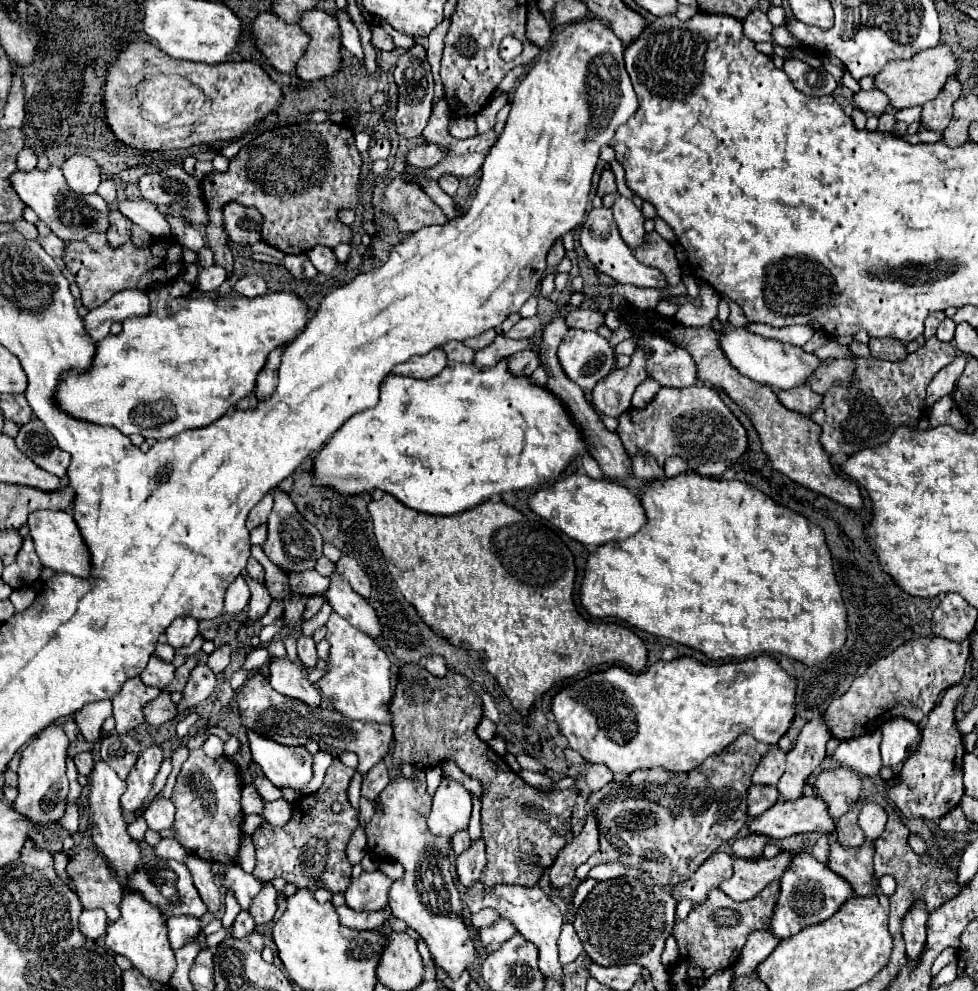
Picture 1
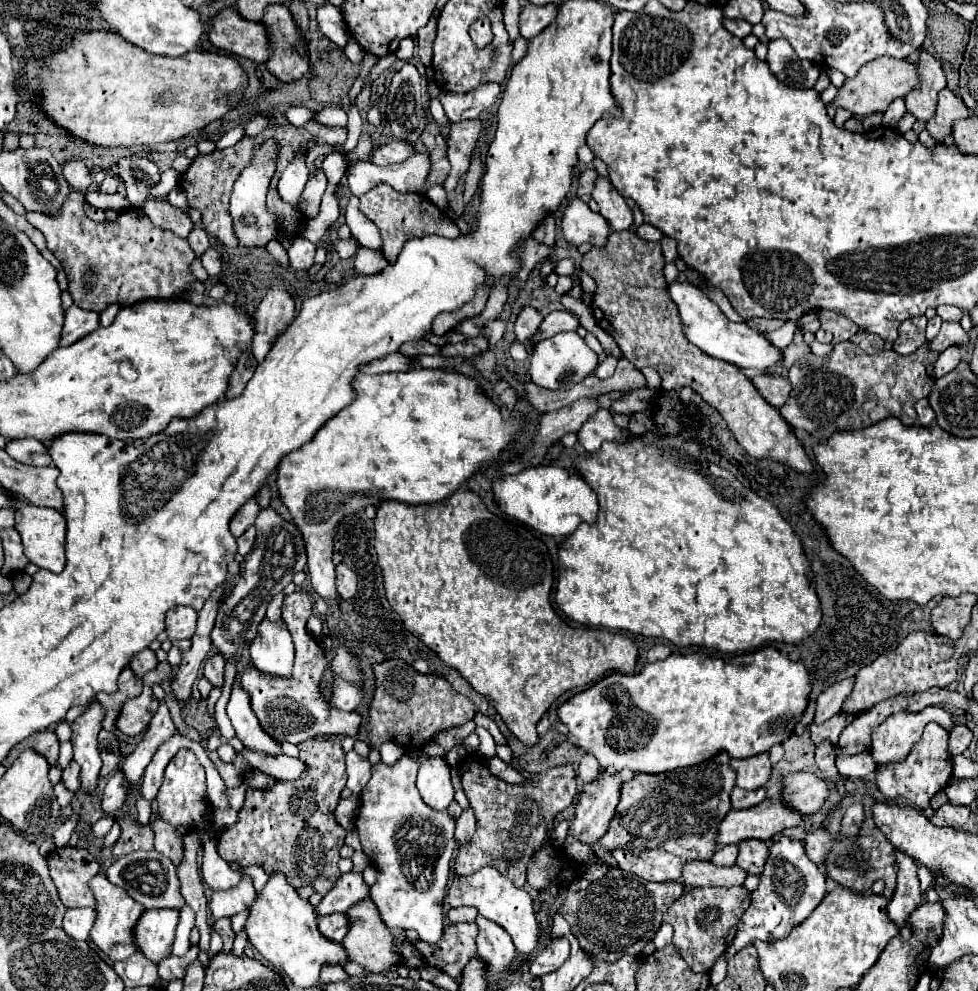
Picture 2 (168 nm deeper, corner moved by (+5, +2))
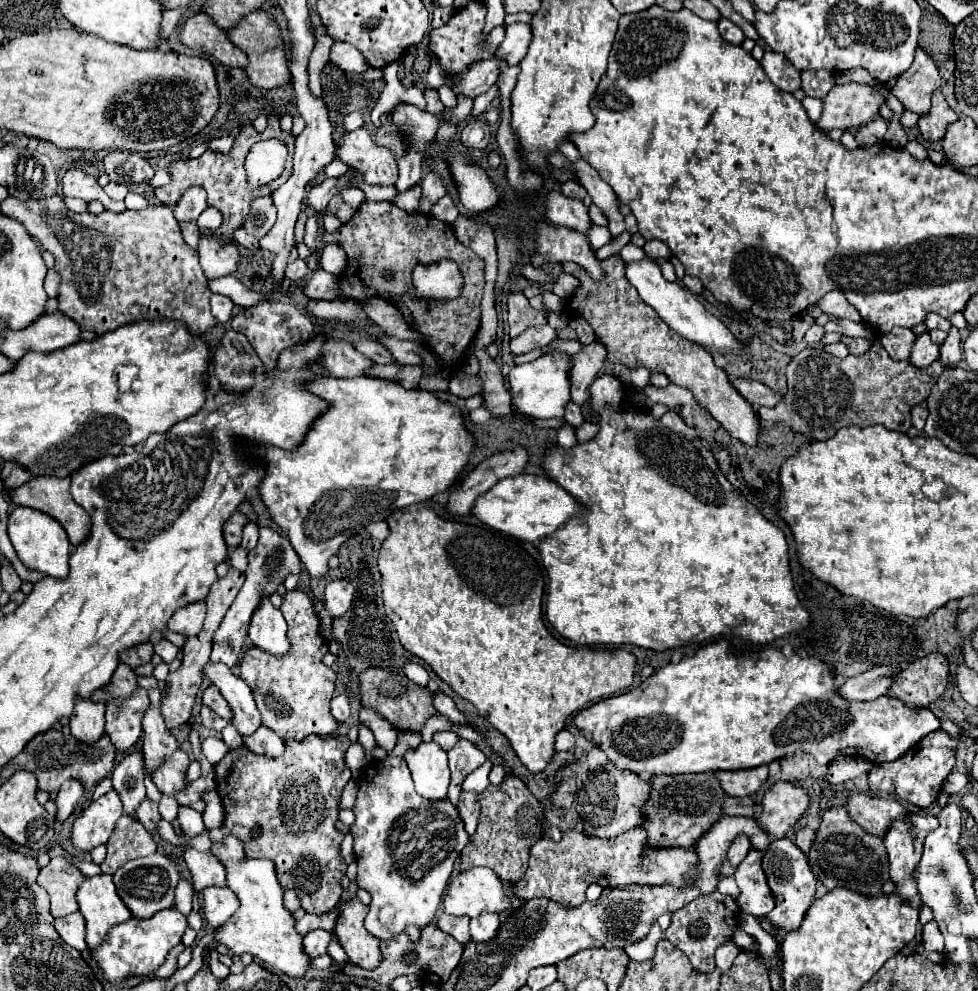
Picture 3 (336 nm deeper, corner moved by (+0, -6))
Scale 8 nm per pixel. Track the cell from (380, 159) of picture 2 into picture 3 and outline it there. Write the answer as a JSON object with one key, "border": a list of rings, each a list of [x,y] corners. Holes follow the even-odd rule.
{"border":[[[364,128],[336,140],[336,158],[362,172],[366,184],[392,186],[398,178],[398,166],[390,150],[376,146]]]}

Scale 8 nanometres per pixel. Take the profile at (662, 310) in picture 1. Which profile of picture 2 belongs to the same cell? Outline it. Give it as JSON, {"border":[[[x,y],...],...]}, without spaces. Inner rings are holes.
{"border":[[[673,282],[669,284],[669,294],[679,308],[687,340],[693,342],[697,348],[701,348],[705,354],[735,364],[739,368],[757,370],[761,374],[769,372],[773,366],[777,366],[783,360],[783,350],[773,346],[765,334],[747,328],[743,322],[731,322],[721,312],[721,308],[713,300],[709,300],[697,286],[689,282]]]}

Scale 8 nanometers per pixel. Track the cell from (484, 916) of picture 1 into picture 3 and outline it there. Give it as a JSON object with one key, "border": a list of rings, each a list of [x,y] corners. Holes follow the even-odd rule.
{"border":[[[440,914],[438,920],[436,920],[436,926],[442,932],[450,934],[462,946],[470,940],[469,923],[470,918],[468,916],[448,916],[448,914]]]}

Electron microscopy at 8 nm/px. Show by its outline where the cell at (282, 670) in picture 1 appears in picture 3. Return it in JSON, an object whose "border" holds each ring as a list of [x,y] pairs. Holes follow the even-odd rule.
{"border":[[[264,596],[260,600],[256,614],[252,614],[248,638],[258,648],[262,648],[274,656],[284,656],[290,648],[288,638],[286,638],[286,620],[282,618],[280,610],[270,604],[268,596]]]}

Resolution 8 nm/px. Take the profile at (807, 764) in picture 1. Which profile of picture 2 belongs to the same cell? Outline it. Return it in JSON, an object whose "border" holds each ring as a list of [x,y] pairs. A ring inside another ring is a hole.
{"border":[[[847,678],[843,682],[837,682],[833,686],[829,686],[819,698],[817,698],[817,708],[815,708],[815,724],[823,724],[825,720],[829,720],[831,716],[841,712],[841,704],[847,698],[847,694],[853,688],[853,678]]]}

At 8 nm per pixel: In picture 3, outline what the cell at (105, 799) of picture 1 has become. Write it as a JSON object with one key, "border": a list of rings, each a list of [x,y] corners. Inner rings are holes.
{"border":[[[76,698],[76,706],[70,718],[70,732],[74,738],[92,744],[104,734],[104,704]]]}

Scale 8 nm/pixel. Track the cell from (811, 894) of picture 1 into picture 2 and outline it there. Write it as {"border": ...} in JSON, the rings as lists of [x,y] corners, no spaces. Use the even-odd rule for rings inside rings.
{"border":[[[781,836],[769,848],[771,848],[771,854],[767,858],[761,884],[753,892],[751,906],[747,908],[743,920],[739,922],[739,930],[733,944],[727,948],[727,960],[733,958],[739,950],[751,946],[755,940],[775,942],[779,938],[787,938],[787,934],[805,918],[809,918],[811,912],[827,896],[825,874],[819,870],[819,866],[815,866],[807,858],[801,840]]]}

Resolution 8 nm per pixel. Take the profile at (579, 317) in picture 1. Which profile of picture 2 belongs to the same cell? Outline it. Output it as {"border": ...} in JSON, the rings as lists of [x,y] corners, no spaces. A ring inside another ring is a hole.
{"border":[[[555,310],[555,312],[549,312],[539,328],[539,334],[537,338],[543,340],[543,338],[551,338],[559,332],[567,332],[567,330],[577,330],[581,324],[579,324],[579,318],[567,310]]]}

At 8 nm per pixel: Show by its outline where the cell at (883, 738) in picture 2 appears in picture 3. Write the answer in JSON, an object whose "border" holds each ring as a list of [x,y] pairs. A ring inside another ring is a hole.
{"border":[[[716,640],[716,642],[700,648],[692,658],[682,658],[678,664],[668,664],[668,666],[656,670],[648,680],[644,680],[638,688],[632,688],[626,694],[606,698],[606,700],[600,700],[600,702],[592,704],[590,708],[582,710],[574,718],[574,724],[578,728],[590,732],[592,740],[608,754],[608,758],[618,768],[626,768],[626,770],[632,770],[636,774],[646,774],[648,772],[648,774],[654,774],[654,776],[658,776],[658,774],[684,774],[684,772],[704,774],[704,772],[716,772],[716,770],[756,768],[760,764],[770,764],[772,760],[784,758],[786,754],[792,754],[796,750],[804,750],[804,752],[812,754],[820,764],[830,764],[836,756],[860,756],[860,758],[870,760],[870,762],[892,762],[892,760],[898,760],[900,756],[904,756],[906,750],[910,750],[926,734],[940,728],[940,720],[928,708],[910,710],[898,698],[882,696],[882,698],[876,698],[876,700],[870,700],[870,702],[844,702],[844,698],[840,698],[840,694],[836,690],[832,666],[828,666],[826,662],[822,662],[818,658],[800,658],[796,654],[786,658],[778,648],[772,648],[772,646],[762,646],[752,656],[744,656],[744,654],[734,654],[730,650],[728,640]]]}

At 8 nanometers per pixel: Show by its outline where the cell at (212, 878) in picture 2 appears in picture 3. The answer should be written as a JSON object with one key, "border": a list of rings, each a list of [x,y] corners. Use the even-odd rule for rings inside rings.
{"border":[[[186,848],[182,854],[188,872],[192,876],[192,884],[194,890],[202,890],[206,886],[226,886],[226,878],[224,878],[224,866],[220,866],[220,862],[206,854],[206,852],[198,852],[194,848]]]}

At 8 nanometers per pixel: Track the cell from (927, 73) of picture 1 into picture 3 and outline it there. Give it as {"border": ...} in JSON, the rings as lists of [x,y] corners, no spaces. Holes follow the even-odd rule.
{"border":[[[836,84],[824,98],[824,108],[820,120],[814,126],[820,132],[838,130],[852,130],[868,124],[878,116],[880,104],[884,98],[880,92],[866,84]]]}

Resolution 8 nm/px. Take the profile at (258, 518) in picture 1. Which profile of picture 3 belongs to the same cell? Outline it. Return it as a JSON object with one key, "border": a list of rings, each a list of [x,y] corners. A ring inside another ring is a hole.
{"border":[[[234,512],[232,518],[228,518],[228,522],[224,522],[224,542],[228,546],[228,550],[234,550],[240,540],[242,540],[242,528],[246,524],[246,516],[240,512]]]}

